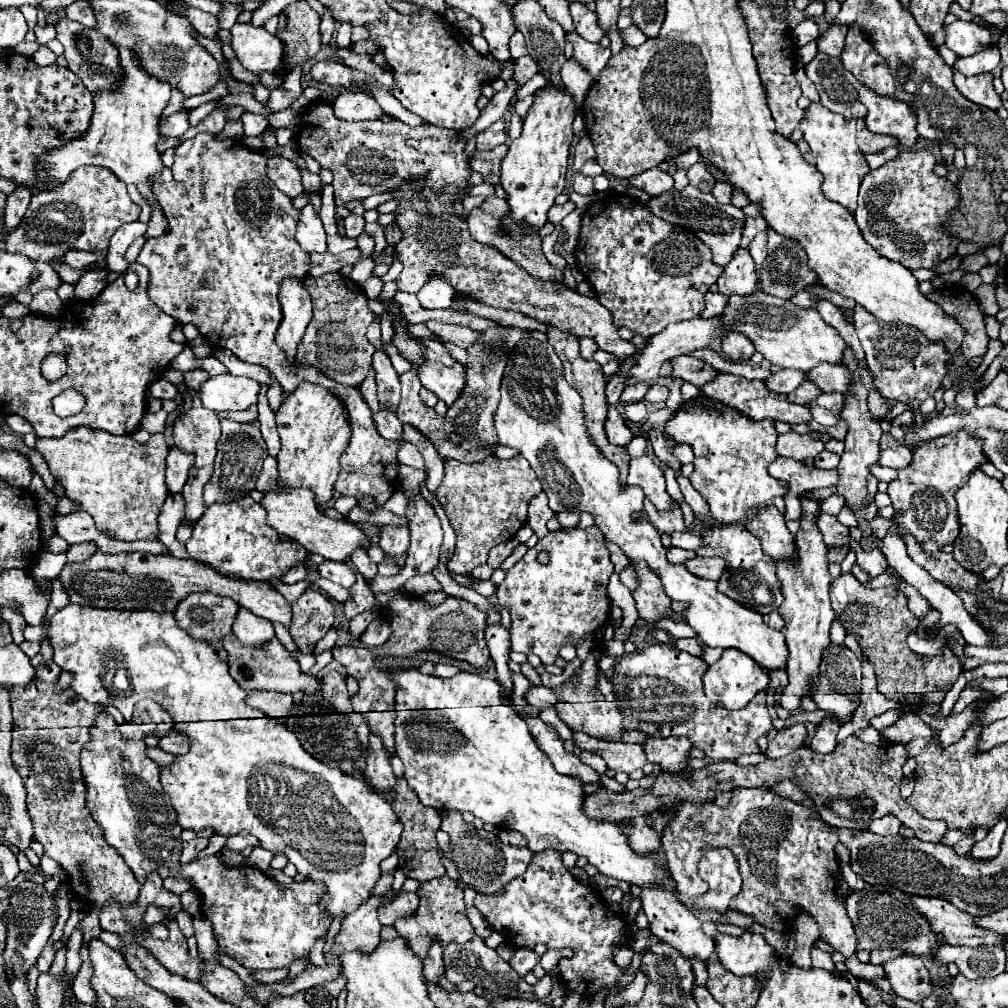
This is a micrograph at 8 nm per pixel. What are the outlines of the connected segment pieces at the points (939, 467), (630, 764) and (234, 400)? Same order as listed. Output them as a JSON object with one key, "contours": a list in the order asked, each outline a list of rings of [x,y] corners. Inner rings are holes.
{"contours":[[[[965,430],[949,432],[937,440],[917,446],[911,464],[899,470],[899,476],[889,484],[887,490],[895,508],[895,522],[913,534],[925,552],[941,550],[959,536],[961,524],[957,524],[957,490],[967,484],[969,472],[987,462],[989,458],[981,448],[981,440]]],[[[573,732],[573,740],[583,750],[591,750],[591,752],[597,752],[599,756],[603,756],[603,760],[607,762],[607,768],[611,768],[615,772],[627,772],[629,774],[637,768],[643,768],[643,764],[645,764],[645,752],[637,744],[615,742],[615,746],[613,746],[611,742],[591,738],[583,732]]],[[[223,374],[213,376],[201,384],[199,398],[203,406],[209,410],[247,410],[249,406],[257,404],[259,384],[251,378]]]]}

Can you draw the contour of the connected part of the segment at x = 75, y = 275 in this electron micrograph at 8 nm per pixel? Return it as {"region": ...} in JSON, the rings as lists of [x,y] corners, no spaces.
{"region":[[[61,264],[61,266],[55,266],[55,270],[59,272],[59,276],[67,282],[67,284],[77,284],[77,280],[81,278],[81,276],[85,276],[85,272],[87,270],[95,270],[97,266],[91,266],[91,268],[81,268],[81,270],[73,270],[71,266],[67,266],[67,264]]]}

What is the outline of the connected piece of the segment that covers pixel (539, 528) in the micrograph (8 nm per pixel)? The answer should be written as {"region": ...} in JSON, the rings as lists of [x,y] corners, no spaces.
{"region":[[[539,492],[537,496],[533,496],[533,500],[529,502],[529,518],[527,518],[527,524],[535,530],[535,534],[539,538],[543,538],[549,532],[545,524],[553,516],[555,516],[555,512],[549,508],[549,504],[545,500],[545,492]]]}

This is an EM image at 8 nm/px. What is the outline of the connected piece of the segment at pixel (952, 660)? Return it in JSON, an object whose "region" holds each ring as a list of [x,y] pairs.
{"region":[[[841,574],[831,582],[831,602],[837,620],[857,638],[865,656],[869,656],[869,664],[873,664],[877,676],[877,688],[885,698],[907,706],[943,702],[961,674],[961,662],[949,648],[943,648],[939,656],[923,656],[909,650],[905,638],[917,630],[919,620],[909,612],[901,592],[895,588],[875,590],[861,584],[853,574]]]}

